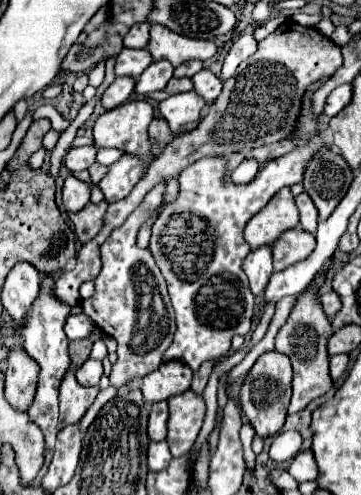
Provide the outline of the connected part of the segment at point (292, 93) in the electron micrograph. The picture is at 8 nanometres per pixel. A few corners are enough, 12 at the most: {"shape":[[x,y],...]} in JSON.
{"shape":[[293,20],[241,62],[199,126],[151,162],[57,276],[79,304],[99,246],[165,178],[211,154],[291,138],[307,86],[343,54]]}

